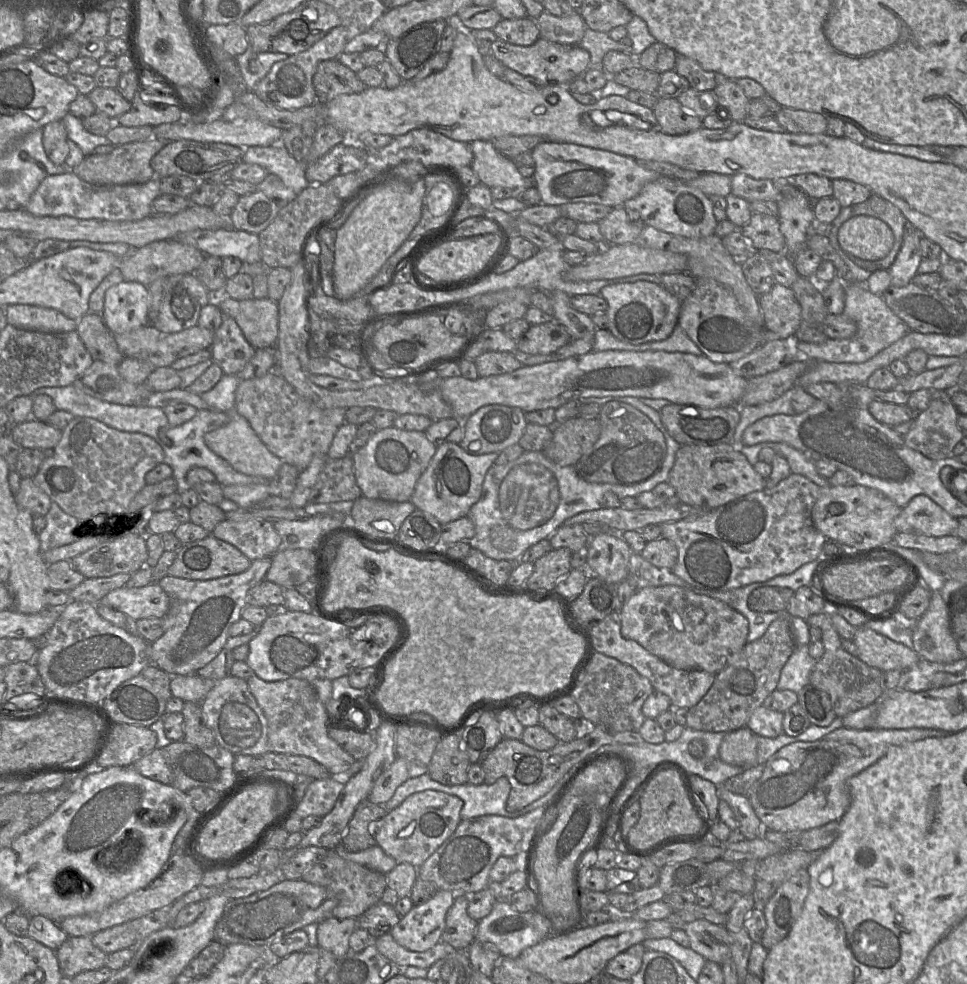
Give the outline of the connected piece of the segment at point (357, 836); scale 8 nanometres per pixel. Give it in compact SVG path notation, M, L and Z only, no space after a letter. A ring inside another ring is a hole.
M365 799L357 806L341 844L350 852L363 851L376 845L374 826L387 811L383 805Z

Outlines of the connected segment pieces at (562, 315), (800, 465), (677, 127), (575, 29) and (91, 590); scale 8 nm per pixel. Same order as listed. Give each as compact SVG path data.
M554 291L554 292L549 293L549 296L551 298L551 304L554 309L553 319L554 321L560 323L561 325L565 327L565 329L567 330L568 334L571 337L571 340L574 340L574 339L592 340L592 345L593 345L593 339L594 339L596 328L591 320L591 317L575 310L571 305L570 296L567 295L566 293L562 291Z
M763 442L764 448L772 448L788 461L792 473L800 474L817 484L819 487L829 487L829 480L818 474L815 462L807 458L796 448L781 442Z
M658 98L653 112L666 134L681 135L702 127L702 119L685 109L677 98Z
M578 10L565 17L558 17L544 11L535 22L540 37L567 45L578 45L588 28Z
M116 574L111 577L85 578L69 592L70 601L87 602L96 605L111 591L125 586L131 574Z

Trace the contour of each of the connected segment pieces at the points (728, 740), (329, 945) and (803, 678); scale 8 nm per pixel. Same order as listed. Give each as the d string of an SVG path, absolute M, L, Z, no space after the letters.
M748 727L728 732L719 747L720 759L742 768L757 766L757 739L758 735Z
M329 917L321 921L317 929L318 946L342 958L350 951L349 938L358 927L356 918Z
M796 645L781 670L777 689L798 693L809 684L810 674L817 660L808 652L808 645Z

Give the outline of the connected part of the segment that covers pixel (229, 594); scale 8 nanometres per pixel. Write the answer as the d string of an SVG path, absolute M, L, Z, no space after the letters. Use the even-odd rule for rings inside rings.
M272 557L251 562L250 567L239 574L210 580L190 580L166 575L159 585L170 599L170 608L165 616L165 632L150 644L150 663L172 676L191 675L211 662L224 648L229 638L229 628L241 619L242 610L248 605L248 592L265 579L272 564Z

